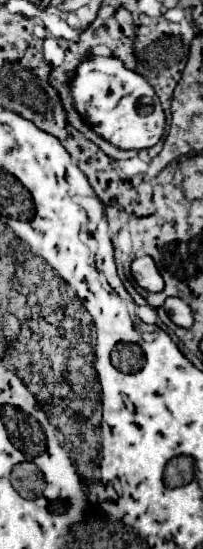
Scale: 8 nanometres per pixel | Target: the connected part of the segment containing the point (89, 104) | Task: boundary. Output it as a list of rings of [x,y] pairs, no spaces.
[[[104,55],[84,57],[74,71],[74,77],[70,83],[70,95],[72,95],[72,103],[74,103],[76,111],[80,113],[80,117],[86,123],[90,123],[92,129],[102,139],[106,139],[108,143],[112,143],[118,149],[136,149],[136,151],[150,149],[164,135],[166,117],[164,117],[164,109],[160,105],[156,91],[142,75],[136,75],[136,71],[128,71],[128,67],[124,67],[124,63],[120,63],[118,57],[104,57]]]

